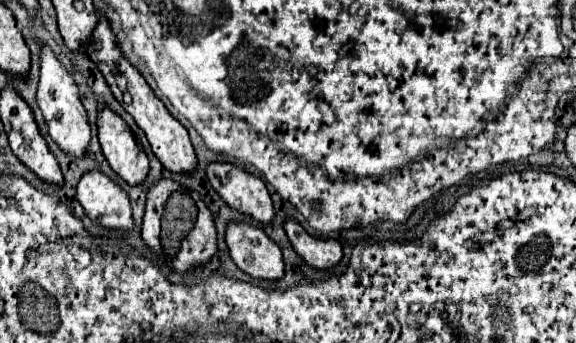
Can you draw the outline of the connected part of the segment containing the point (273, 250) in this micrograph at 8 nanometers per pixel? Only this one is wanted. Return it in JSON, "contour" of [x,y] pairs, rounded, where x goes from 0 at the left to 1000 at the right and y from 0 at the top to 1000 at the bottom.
{"contour":[[[396,647],[392,711],[410,776],[441,810],[490,810],[493,764],[483,711],[455,665],[431,647]]]}

